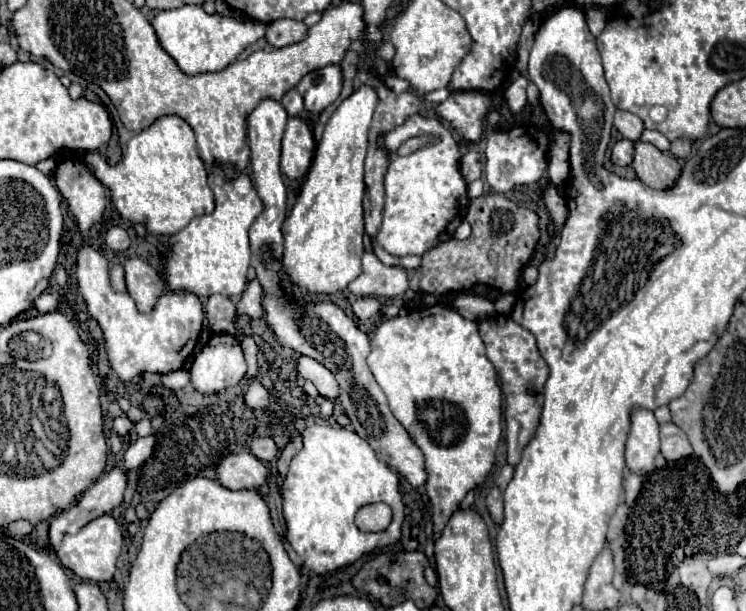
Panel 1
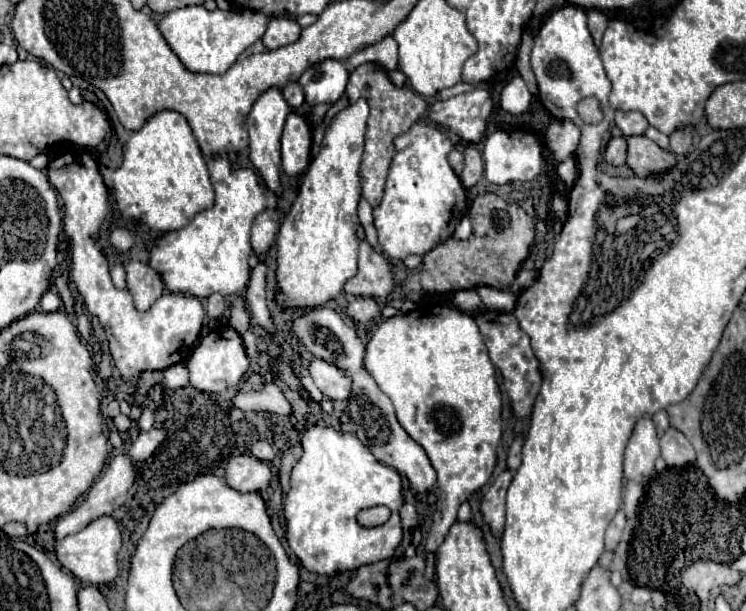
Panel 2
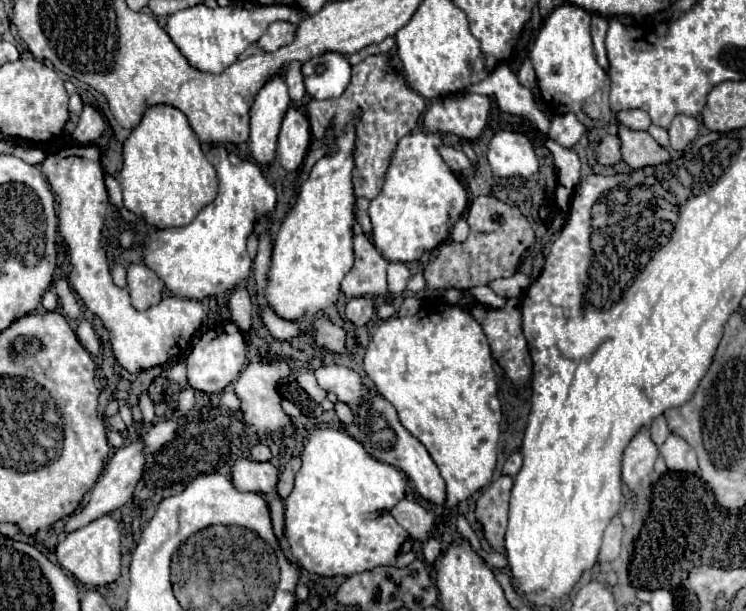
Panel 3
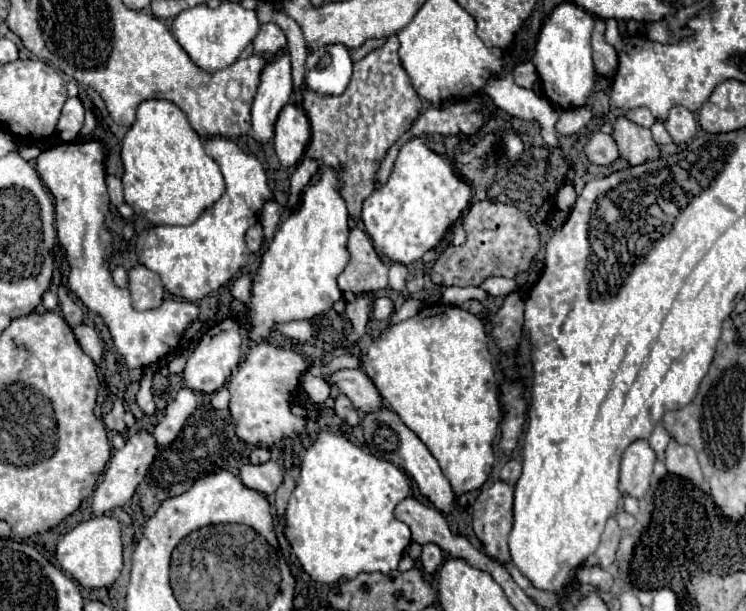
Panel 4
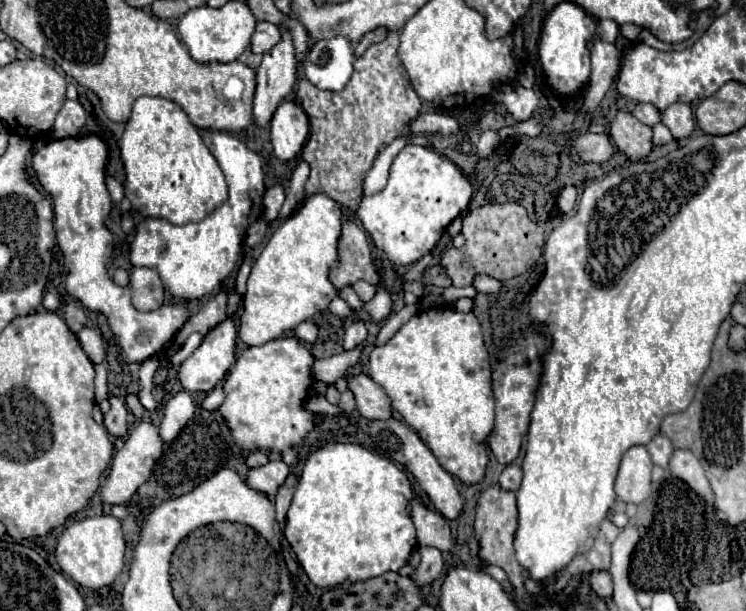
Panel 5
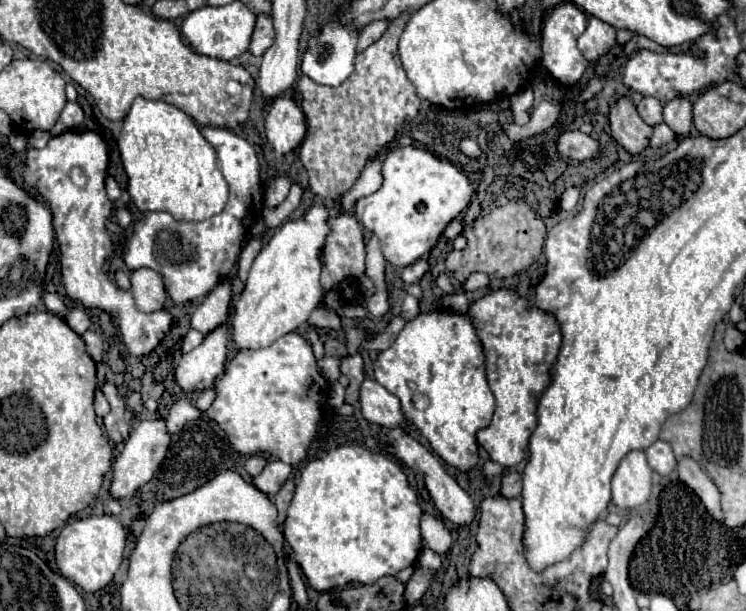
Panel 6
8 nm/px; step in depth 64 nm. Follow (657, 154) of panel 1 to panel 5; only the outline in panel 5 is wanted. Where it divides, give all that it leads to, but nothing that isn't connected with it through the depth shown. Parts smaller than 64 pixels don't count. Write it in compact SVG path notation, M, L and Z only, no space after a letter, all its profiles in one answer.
M626 108L616 112L610 124L610 136L618 150L622 150L630 160L640 160L652 150L652 128L636 120L636 116Z

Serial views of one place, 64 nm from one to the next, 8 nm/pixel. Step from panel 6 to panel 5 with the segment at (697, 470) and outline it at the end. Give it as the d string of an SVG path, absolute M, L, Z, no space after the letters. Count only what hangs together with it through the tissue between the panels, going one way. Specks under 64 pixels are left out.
M674 450L672 454L672 464L670 464L670 472L684 480L698 496L702 496L708 504L714 504L714 492L712 486L704 474L702 464L698 462L698 458L690 452L690 450Z

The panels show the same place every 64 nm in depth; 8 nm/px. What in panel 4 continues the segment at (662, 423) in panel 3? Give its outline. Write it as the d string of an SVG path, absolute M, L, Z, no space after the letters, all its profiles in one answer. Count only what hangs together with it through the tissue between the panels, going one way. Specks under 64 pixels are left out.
M662 422L656 424L656 428L654 428L654 432L652 432L648 444L650 444L650 448L656 452L656 458L658 458L658 460L664 460L668 442L670 442L670 436L668 436L668 432L662 428Z

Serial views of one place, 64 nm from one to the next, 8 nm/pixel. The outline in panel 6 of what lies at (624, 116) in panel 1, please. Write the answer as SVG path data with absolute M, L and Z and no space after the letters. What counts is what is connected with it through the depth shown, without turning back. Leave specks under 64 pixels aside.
M652 96L642 98L638 104L638 112L648 126L656 126L662 122L662 104L658 98L652 98Z

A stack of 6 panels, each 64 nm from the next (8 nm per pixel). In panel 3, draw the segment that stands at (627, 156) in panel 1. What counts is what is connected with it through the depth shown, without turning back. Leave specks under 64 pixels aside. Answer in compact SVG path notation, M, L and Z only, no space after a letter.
M606 134L598 144L596 144L596 162L598 164L604 164L604 166L612 166L612 164L618 164L622 160L620 156L620 140L618 136L610 136Z

